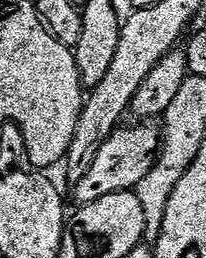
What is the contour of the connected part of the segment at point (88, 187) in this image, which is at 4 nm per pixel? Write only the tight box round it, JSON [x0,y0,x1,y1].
[74,123,161,206]

